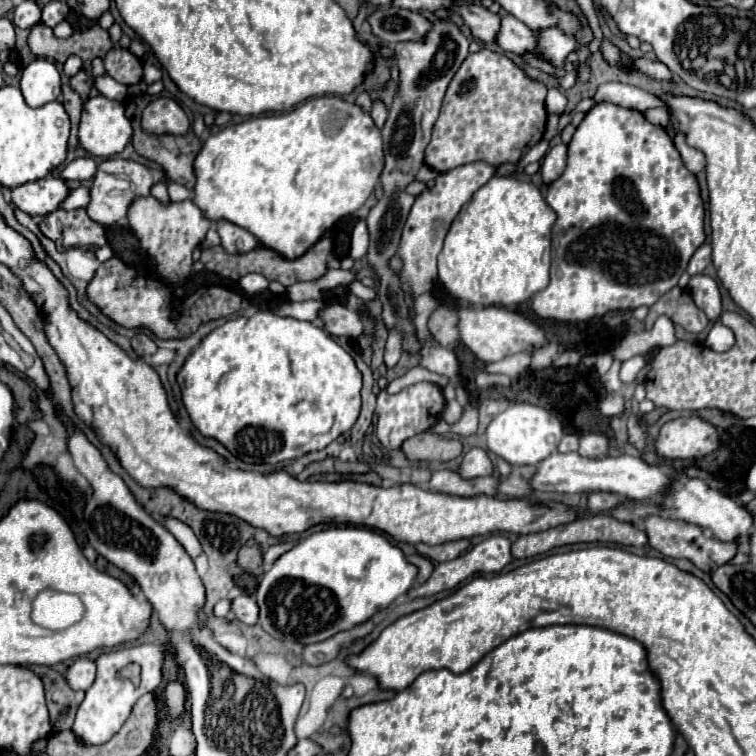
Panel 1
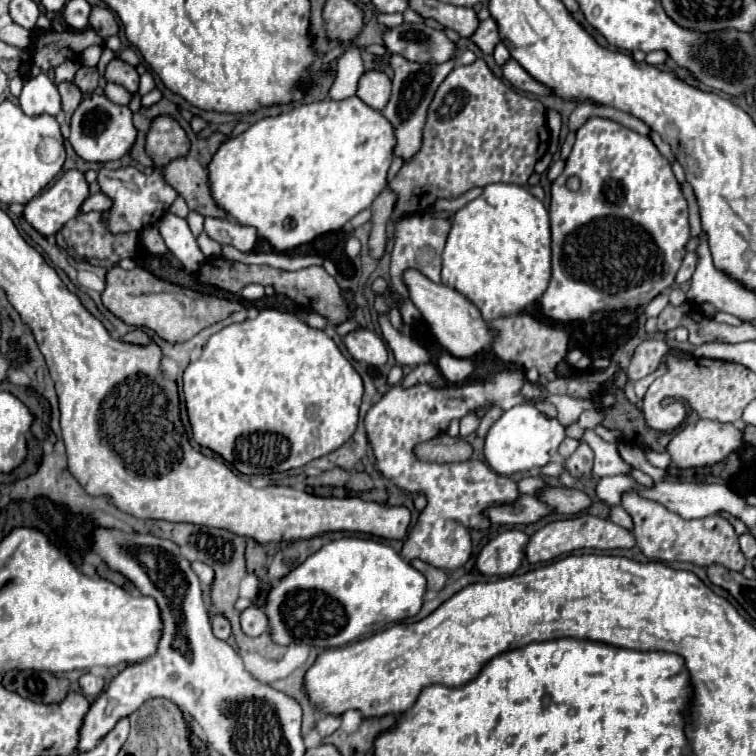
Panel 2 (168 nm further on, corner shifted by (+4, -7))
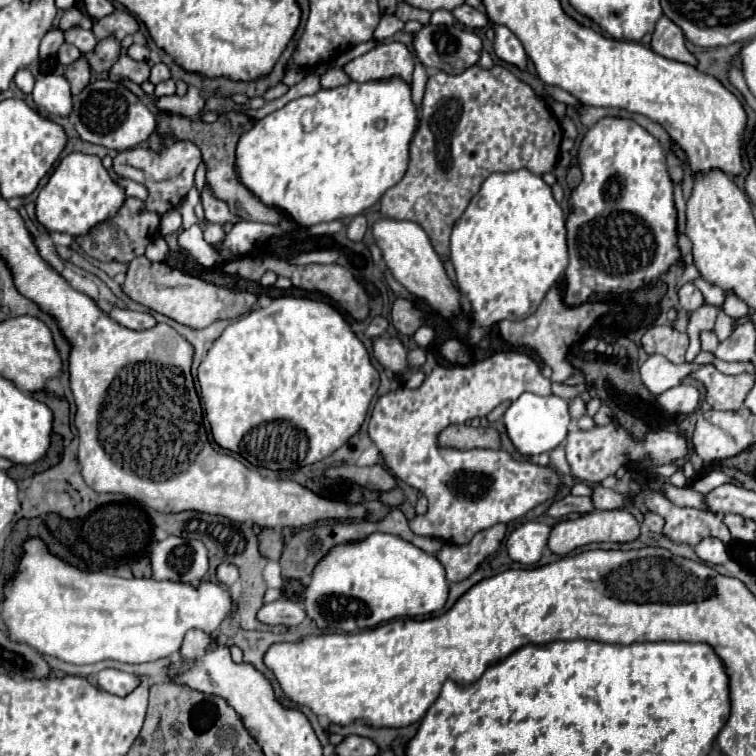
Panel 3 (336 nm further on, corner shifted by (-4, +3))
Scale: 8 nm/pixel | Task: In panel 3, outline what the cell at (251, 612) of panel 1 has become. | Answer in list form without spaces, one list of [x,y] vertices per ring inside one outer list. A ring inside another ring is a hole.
[[[277,600],[277,602],[271,602],[271,604],[265,604],[257,618],[263,622],[263,624],[283,624],[283,626],[297,626],[301,624],[307,614],[305,614],[305,608],[293,600]]]

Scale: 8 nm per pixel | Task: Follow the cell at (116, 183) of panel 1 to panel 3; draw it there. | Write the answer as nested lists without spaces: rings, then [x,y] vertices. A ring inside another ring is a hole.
[[[173,142],[173,144],[165,146],[159,154],[153,150],[147,150],[147,148],[131,148],[131,150],[119,152],[113,158],[113,170],[123,178],[145,184],[149,190],[149,198],[145,200],[147,210],[157,212],[157,214],[165,214],[165,212],[177,208],[181,204],[183,196],[191,190],[193,176],[195,176],[199,162],[201,162],[201,152],[195,144]]]

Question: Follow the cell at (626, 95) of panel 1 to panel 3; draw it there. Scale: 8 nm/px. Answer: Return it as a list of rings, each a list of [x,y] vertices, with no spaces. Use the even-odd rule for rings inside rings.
[[[493,24],[493,30],[495,30],[495,40],[493,40],[495,54],[501,60],[525,70],[527,68],[527,54],[523,50],[521,42],[517,40],[517,36],[503,24]]]

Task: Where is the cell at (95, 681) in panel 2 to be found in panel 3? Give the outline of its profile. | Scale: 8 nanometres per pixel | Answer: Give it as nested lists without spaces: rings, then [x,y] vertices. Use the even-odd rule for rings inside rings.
[[[107,668],[107,670],[101,670],[101,672],[99,672],[97,684],[99,684],[103,690],[107,690],[109,694],[129,696],[129,694],[141,684],[141,678],[135,676],[135,674],[127,674],[127,672],[121,672],[121,670]]]

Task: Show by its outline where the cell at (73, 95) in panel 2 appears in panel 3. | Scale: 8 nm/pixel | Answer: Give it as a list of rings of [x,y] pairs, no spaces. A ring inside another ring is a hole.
[[[81,56],[79,60],[75,60],[75,64],[65,66],[65,78],[71,84],[71,92],[79,94],[89,84],[89,78],[91,78],[91,66],[89,66],[89,62]]]

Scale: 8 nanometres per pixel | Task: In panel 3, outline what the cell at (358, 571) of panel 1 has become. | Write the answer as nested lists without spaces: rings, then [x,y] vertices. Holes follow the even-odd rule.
[[[373,532],[363,542],[331,548],[331,552],[317,564],[303,600],[307,616],[321,630],[353,632],[375,628],[403,616],[415,618],[433,614],[445,606],[447,596],[449,582],[437,556],[415,548],[395,534]]]

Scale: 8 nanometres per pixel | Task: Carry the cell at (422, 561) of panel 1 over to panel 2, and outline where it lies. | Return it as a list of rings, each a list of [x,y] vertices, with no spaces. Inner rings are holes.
[[[411,560],[411,566],[415,566],[427,578],[427,590],[439,592],[445,586],[445,580],[447,580],[445,570],[435,568],[435,566],[431,566],[431,564],[423,562],[423,560]]]

